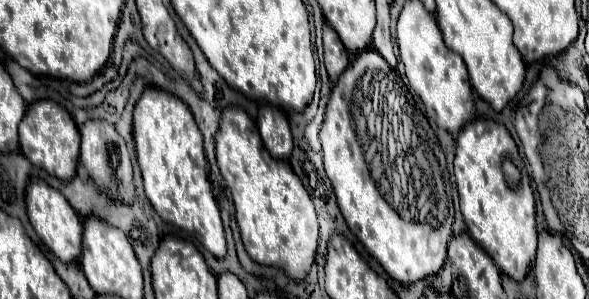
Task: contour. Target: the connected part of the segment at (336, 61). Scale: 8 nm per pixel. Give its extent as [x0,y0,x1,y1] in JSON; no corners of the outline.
[323,24,349,82]

